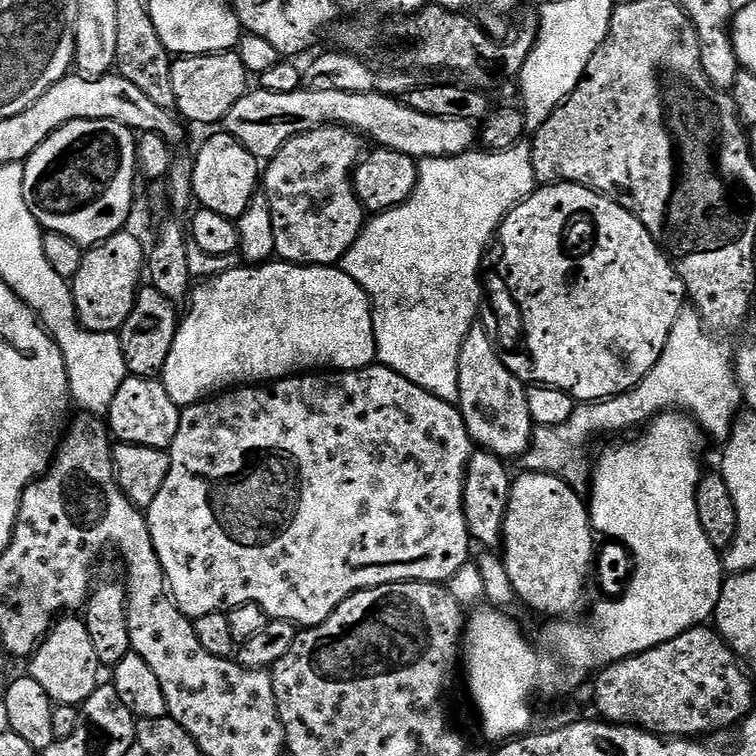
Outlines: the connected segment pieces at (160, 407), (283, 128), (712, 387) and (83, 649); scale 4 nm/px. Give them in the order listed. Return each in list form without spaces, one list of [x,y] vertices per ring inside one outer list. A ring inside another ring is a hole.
[[[129,375],[128,379],[122,382],[122,386],[118,386],[114,402],[110,402],[106,423],[111,435],[121,444],[137,444],[167,450],[172,447],[180,429],[181,411],[170,398],[170,394],[166,394],[159,379]]]
[[[252,90],[238,102],[234,102],[234,106],[225,114],[222,124],[228,135],[234,137],[242,146],[246,146],[246,150],[250,150],[250,154],[254,154],[261,162],[267,162],[276,156],[278,150],[282,150],[282,146],[290,142],[290,138],[321,128],[323,124],[338,124],[342,128],[351,128],[361,137],[369,141],[372,139],[373,145],[398,150],[407,156],[416,157],[417,161],[435,156],[457,156],[463,152],[473,151],[478,140],[478,128],[473,121],[434,118],[430,114],[418,114],[418,110],[414,110],[407,103],[400,103],[404,102],[391,96],[383,96],[380,92],[350,94],[342,90],[314,90],[313,92],[297,90],[292,93],[272,93]]]
[[[683,308],[654,370],[646,374],[639,386],[608,400],[577,403],[574,414],[562,426],[539,433],[538,442],[530,449],[530,457],[536,463],[533,465],[541,472],[561,476],[577,492],[587,493],[594,471],[593,461],[588,461],[592,439],[603,432],[631,433],[631,428],[639,429],[669,410],[691,416],[707,435],[709,432],[719,442],[727,442],[738,423],[736,415],[742,412],[744,399],[736,381],[733,353],[715,339],[719,340],[705,328],[695,308]]]
[[[60,618],[52,625],[52,631],[44,641],[40,643],[36,653],[30,657],[30,675],[46,694],[50,694],[53,705],[57,704],[74,704],[77,706],[84,705],[94,694],[94,690],[101,683],[100,677],[102,665],[98,654],[94,654],[94,641],[90,638],[90,630],[86,630],[83,619],[80,618]]]

